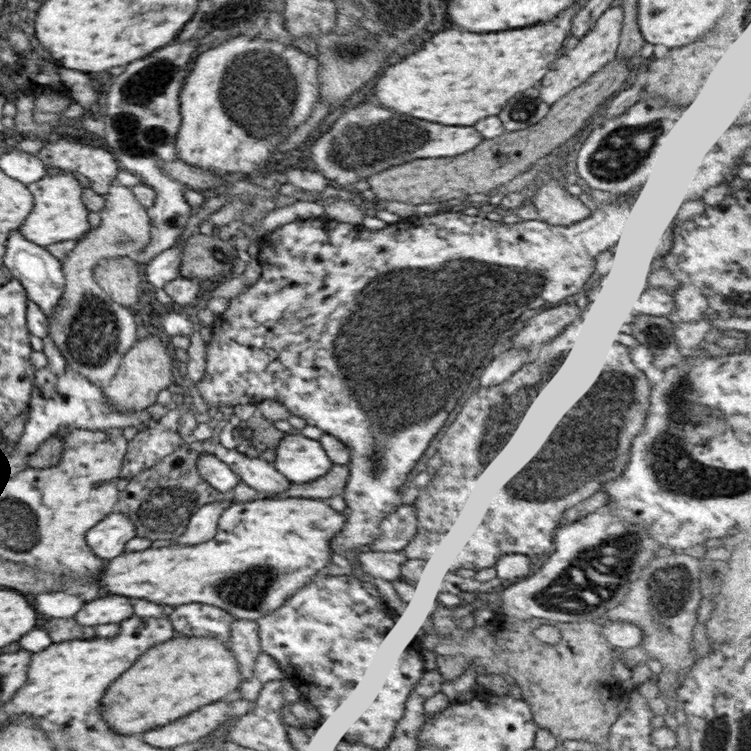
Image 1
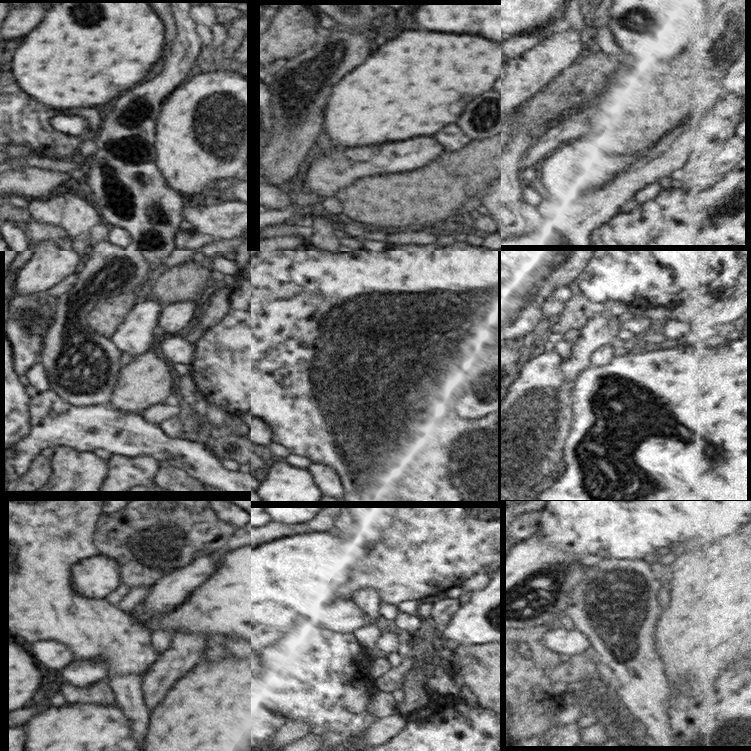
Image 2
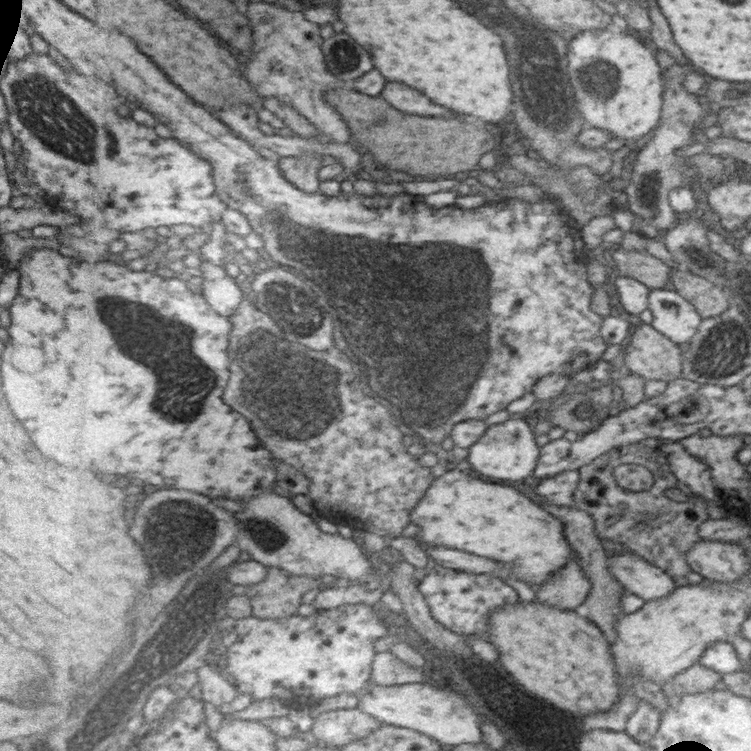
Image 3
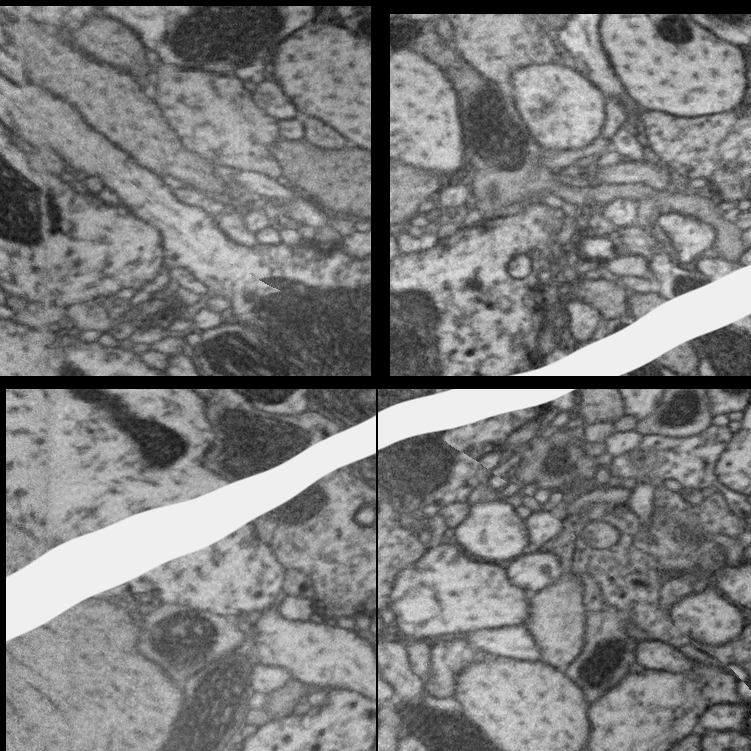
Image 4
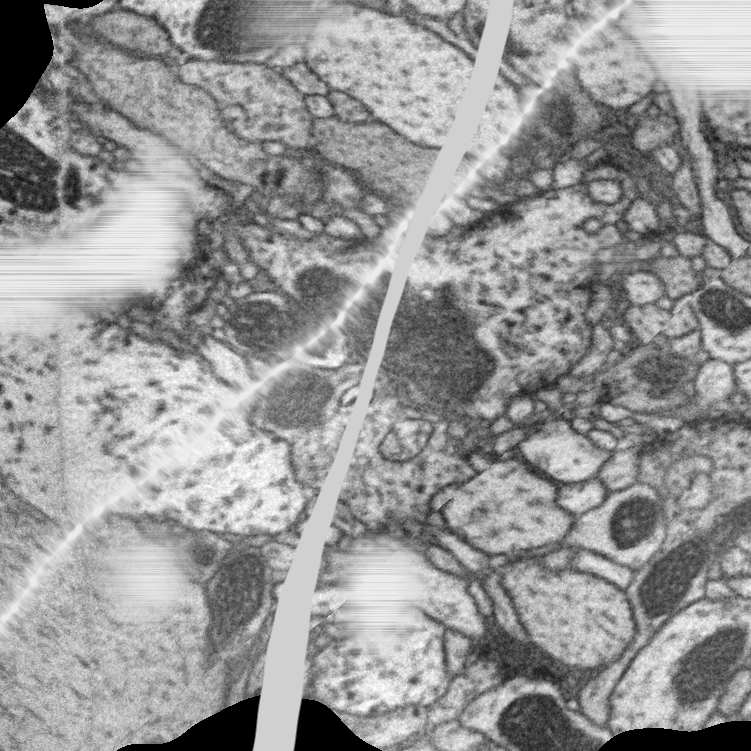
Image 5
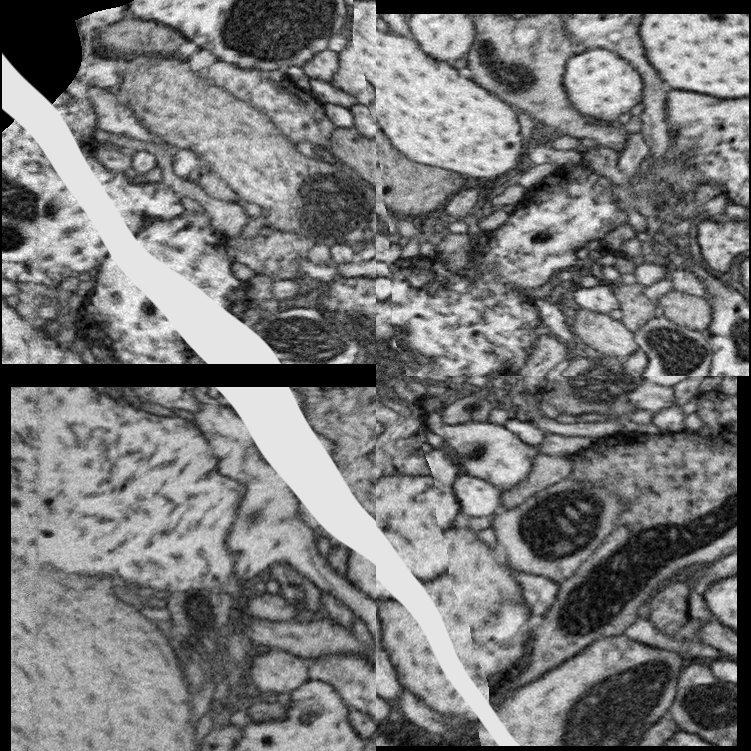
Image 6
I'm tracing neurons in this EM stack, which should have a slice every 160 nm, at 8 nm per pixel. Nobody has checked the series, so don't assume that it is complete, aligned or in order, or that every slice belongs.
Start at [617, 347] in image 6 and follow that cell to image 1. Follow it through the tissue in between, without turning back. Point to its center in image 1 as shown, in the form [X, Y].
[149, 366]

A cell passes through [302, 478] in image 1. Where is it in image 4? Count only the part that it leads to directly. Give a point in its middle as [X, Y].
[492, 530]

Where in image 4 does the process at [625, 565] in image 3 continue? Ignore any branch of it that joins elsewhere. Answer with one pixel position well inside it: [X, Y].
[654, 654]

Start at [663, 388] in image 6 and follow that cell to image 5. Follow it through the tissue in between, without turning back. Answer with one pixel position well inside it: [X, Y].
[716, 382]

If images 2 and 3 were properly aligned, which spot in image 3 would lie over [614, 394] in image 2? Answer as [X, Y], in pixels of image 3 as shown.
[172, 320]

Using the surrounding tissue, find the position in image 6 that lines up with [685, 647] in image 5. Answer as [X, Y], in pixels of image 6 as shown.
[600, 677]

